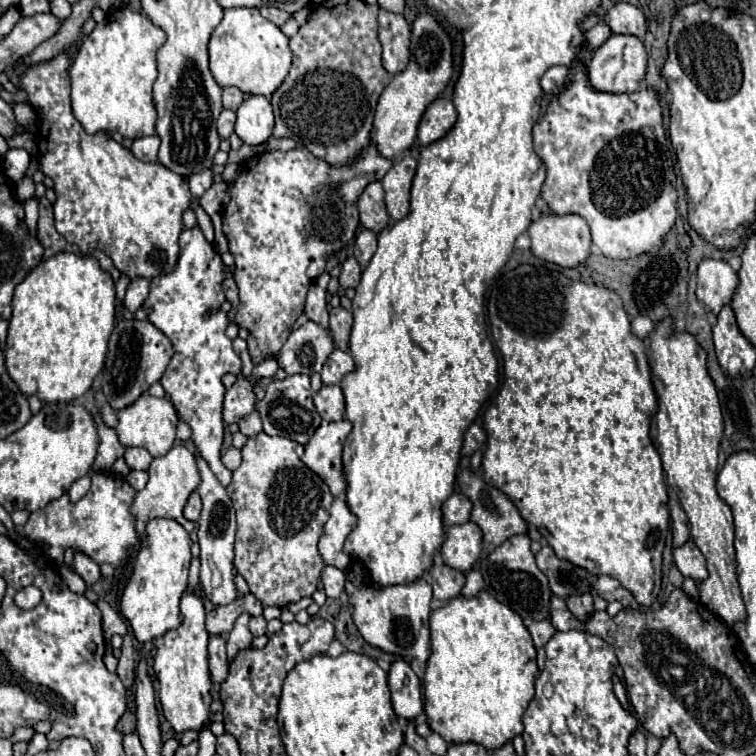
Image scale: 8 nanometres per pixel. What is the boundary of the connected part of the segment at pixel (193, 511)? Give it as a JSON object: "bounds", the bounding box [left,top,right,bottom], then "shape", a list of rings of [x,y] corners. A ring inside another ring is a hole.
{"bounds":[185,493,201,521],"shape":[[[193,493],[193,495],[189,497],[187,505],[185,505],[185,517],[187,517],[189,521],[197,521],[199,513],[201,513],[201,499],[199,499],[197,493]]]}

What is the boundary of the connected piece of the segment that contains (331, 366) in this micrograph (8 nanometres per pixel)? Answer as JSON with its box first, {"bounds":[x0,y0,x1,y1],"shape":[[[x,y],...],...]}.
{"bounds":[321,349,355,385],"shape":[[[335,349],[321,369],[321,381],[323,385],[337,385],[353,369],[355,369],[353,357],[341,349]]]}

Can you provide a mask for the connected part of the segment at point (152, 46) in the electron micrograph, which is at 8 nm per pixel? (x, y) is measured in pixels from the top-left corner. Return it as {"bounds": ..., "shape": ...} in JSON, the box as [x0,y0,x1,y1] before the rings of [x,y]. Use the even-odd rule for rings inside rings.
{"bounds":[69,7,165,139],"shape":[[[129,7],[107,13],[107,17],[95,25],[93,33],[83,37],[81,47],[69,69],[69,77],[71,77],[73,115],[87,133],[95,133],[99,129],[117,131],[127,139],[147,137],[155,133],[155,123],[157,123],[157,109],[153,109],[153,81],[157,79],[155,53],[163,43],[165,43],[165,31],[153,25],[149,17],[143,17],[141,13],[131,11]]]}

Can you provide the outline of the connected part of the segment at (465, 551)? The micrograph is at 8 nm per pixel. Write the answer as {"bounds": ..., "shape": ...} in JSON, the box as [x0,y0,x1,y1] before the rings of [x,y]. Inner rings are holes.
{"bounds":[441,521,483,571],"shape":[[[467,521],[461,525],[449,527],[445,535],[445,543],[441,547],[445,565],[457,571],[469,571],[481,555],[481,543],[483,543],[483,537],[477,523]]]}

